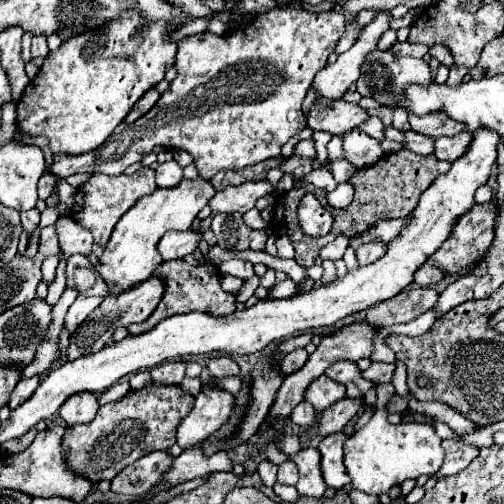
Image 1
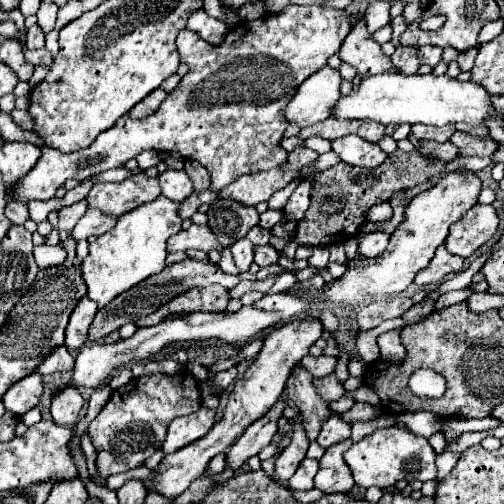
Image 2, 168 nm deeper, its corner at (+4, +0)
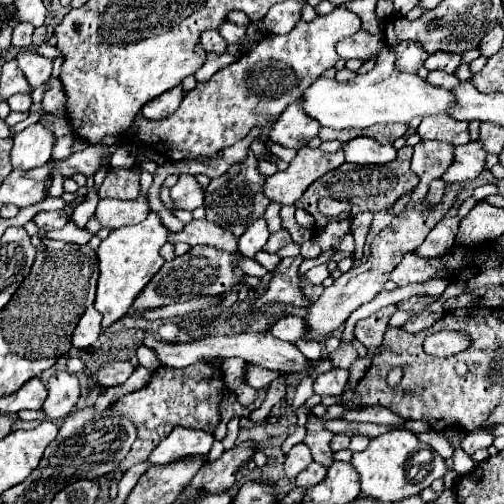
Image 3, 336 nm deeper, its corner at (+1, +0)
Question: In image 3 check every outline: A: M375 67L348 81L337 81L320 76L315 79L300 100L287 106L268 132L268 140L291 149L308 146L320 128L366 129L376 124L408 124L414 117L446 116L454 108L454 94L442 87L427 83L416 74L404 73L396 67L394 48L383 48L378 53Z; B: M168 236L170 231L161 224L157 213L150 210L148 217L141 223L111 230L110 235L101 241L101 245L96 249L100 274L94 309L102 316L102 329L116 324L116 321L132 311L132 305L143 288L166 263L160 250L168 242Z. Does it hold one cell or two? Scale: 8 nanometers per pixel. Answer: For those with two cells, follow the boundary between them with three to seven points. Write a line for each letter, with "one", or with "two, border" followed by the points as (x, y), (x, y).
A: two, border (299, 101), (302, 110), (308, 116), (311, 116), (321, 127)
B: one

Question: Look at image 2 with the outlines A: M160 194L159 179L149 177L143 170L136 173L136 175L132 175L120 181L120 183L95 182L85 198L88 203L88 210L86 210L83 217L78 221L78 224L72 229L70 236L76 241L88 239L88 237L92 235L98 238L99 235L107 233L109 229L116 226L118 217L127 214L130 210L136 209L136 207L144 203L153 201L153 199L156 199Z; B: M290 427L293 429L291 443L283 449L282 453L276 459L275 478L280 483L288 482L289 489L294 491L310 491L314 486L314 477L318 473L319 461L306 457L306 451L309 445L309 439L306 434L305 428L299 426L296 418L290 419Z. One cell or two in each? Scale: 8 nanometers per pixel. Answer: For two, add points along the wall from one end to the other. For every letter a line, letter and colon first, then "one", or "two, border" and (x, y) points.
A: two, border (88, 209), (97, 208), (116, 218)
B: two, border (305, 456), (299, 462), (288, 481)

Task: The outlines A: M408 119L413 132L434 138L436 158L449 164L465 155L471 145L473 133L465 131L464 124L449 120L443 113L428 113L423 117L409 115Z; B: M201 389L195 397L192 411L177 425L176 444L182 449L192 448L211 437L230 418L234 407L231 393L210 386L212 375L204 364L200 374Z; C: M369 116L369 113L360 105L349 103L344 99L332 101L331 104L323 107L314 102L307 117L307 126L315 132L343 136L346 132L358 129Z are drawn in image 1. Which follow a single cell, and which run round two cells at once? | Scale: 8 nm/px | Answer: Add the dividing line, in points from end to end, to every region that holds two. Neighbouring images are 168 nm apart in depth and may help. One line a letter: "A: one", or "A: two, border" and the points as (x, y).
A: two, border (464, 130), (450, 136), (439, 136), (435, 140)
B: one
C: one

